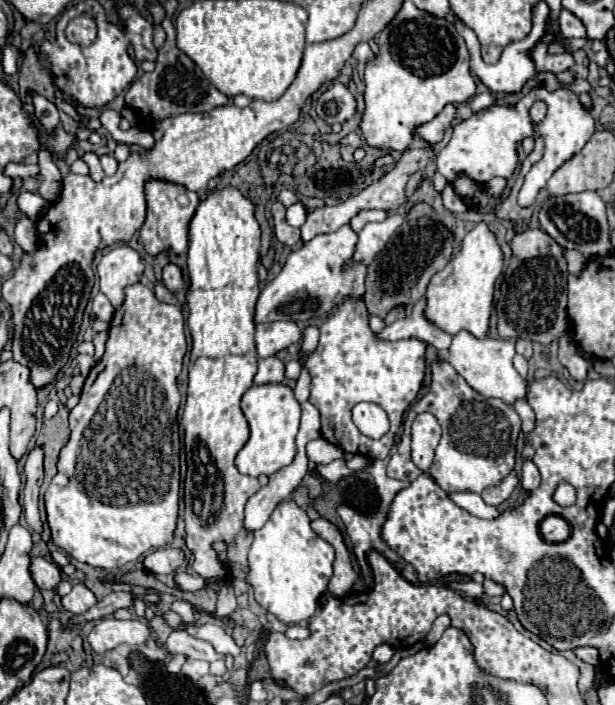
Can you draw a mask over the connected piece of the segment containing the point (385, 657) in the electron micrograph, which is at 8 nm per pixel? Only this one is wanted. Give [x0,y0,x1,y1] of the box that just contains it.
[372,644,394,664]

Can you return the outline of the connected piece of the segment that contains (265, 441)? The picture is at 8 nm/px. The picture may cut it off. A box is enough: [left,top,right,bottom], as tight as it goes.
[236,384,300,478]

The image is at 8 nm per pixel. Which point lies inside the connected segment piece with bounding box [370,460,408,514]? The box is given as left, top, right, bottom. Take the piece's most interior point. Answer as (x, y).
(387, 487)

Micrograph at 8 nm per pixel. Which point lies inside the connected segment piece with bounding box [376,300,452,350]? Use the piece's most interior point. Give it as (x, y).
(416, 326)

